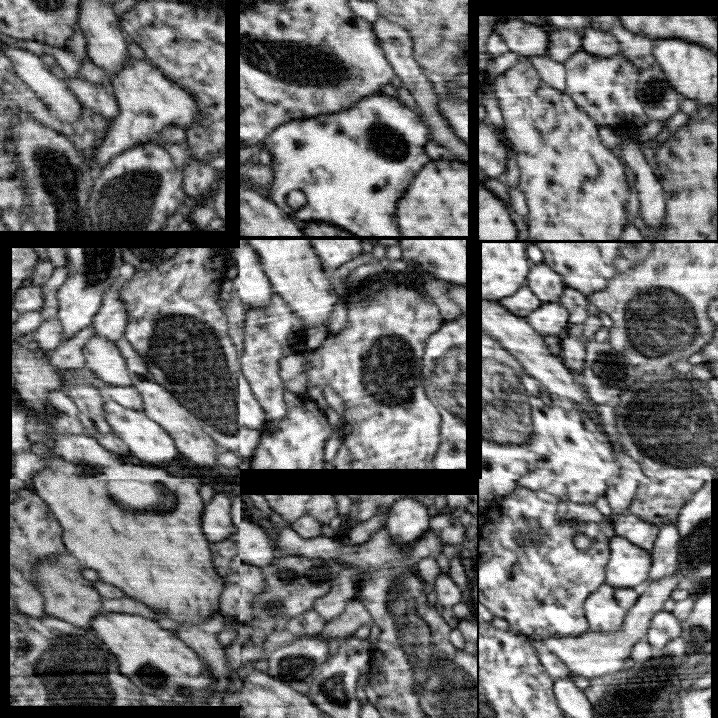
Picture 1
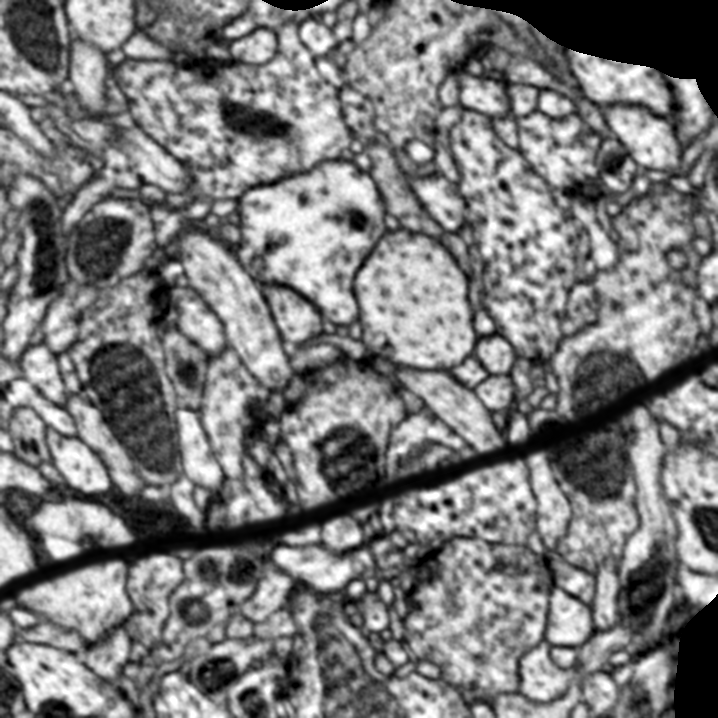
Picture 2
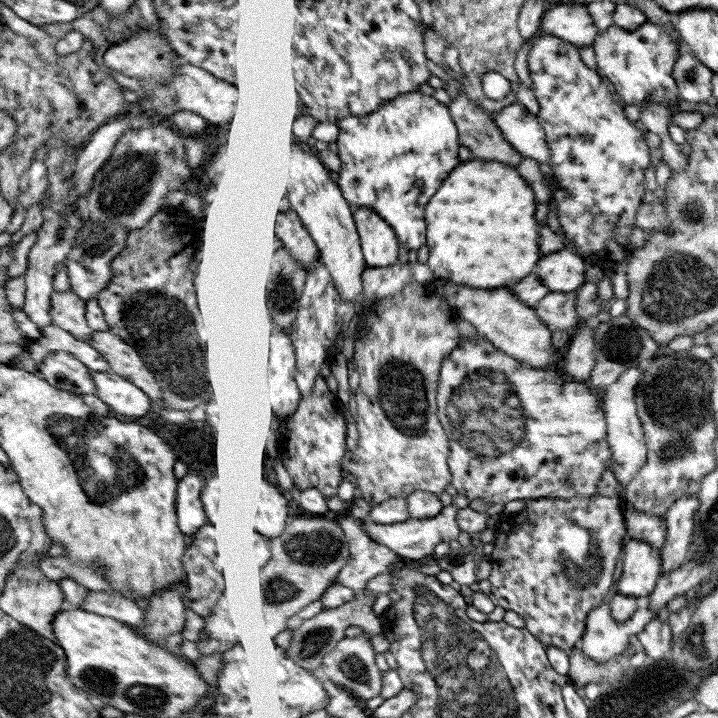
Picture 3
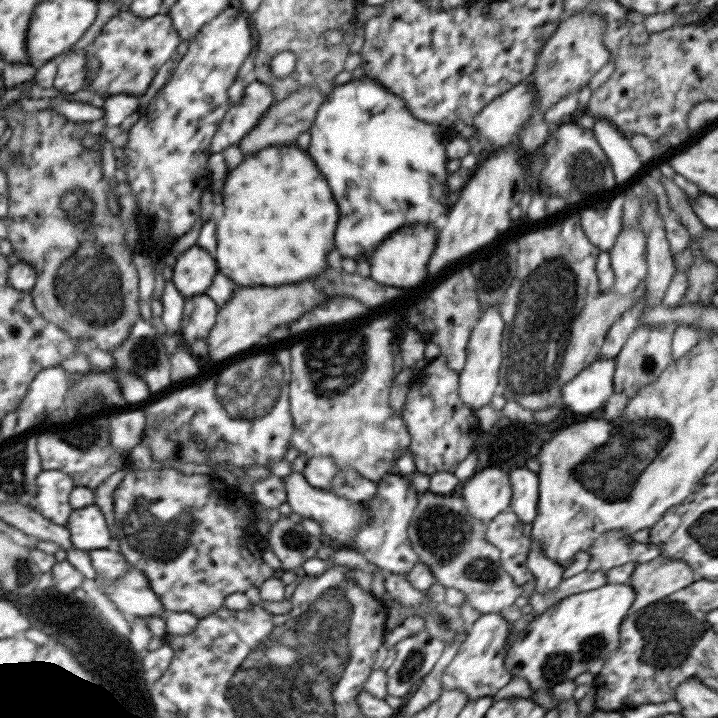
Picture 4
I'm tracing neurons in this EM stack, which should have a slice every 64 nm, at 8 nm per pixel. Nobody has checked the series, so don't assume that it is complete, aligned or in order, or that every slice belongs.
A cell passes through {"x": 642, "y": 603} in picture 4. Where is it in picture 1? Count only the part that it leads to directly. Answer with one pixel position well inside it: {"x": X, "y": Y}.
{"x": 72, "y": 598}

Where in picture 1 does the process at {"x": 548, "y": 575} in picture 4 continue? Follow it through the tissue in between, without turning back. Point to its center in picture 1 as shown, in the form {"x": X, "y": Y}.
{"x": 204, "y": 639}

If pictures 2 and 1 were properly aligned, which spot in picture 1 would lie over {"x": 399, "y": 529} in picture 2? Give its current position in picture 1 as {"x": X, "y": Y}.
{"x": 466, "y": 500}

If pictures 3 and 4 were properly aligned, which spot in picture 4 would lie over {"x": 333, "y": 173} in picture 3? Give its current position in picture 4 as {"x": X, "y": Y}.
{"x": 459, "y": 193}

